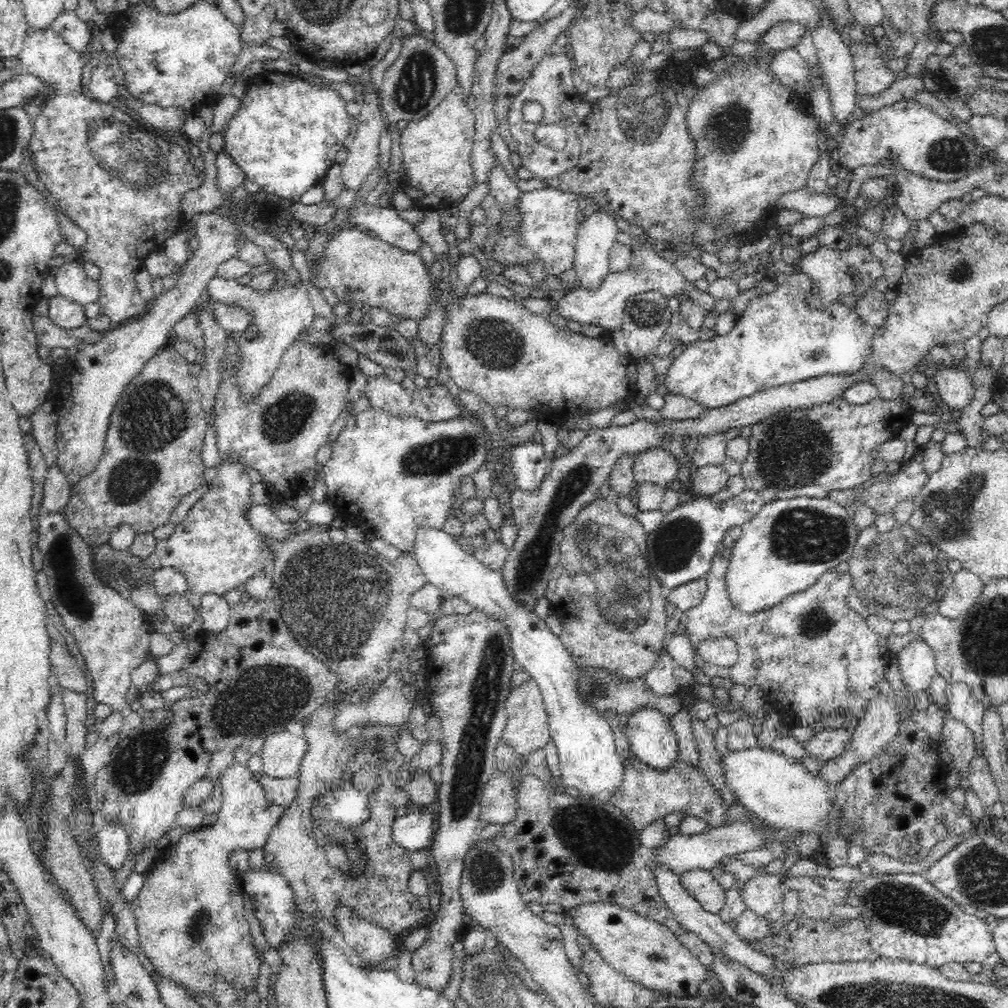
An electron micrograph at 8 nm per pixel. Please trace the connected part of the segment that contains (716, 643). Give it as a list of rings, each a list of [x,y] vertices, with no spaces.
[[[728,637],[711,638],[700,642],[698,654],[711,665],[735,669],[739,660],[739,648],[734,639]]]

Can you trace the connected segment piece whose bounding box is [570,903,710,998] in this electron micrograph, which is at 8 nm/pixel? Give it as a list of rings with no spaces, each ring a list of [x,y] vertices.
[[[612,903],[582,904],[575,909],[571,921],[577,930],[589,939],[600,956],[623,974],[628,980],[644,985],[656,986],[652,990],[662,990],[676,997],[696,997],[698,986],[708,978],[708,966],[702,962],[665,924],[652,918],[640,916],[627,908]]]

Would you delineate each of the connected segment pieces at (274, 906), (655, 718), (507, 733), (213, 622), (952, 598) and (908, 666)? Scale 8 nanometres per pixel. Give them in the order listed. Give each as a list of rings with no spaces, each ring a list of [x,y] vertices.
[[[265,866],[253,870],[248,868],[246,872],[239,875],[242,883],[242,896],[249,896],[253,902],[255,916],[258,919],[261,930],[266,938],[268,946],[278,951],[279,944],[291,932],[291,926],[296,922],[296,914],[291,910],[292,890],[283,880],[283,876],[276,870]]]
[[[650,707],[628,718],[624,731],[634,756],[647,767],[666,773],[679,760],[678,740],[669,718]]]
[[[526,679],[518,688],[510,691],[505,702],[507,711],[507,724],[503,731],[502,742],[509,745],[520,755],[526,757],[537,749],[544,749],[552,736],[548,727],[548,712],[544,705],[542,691],[538,688],[534,679]]]
[[[205,594],[201,597],[199,617],[202,623],[202,632],[208,637],[210,634],[220,634],[230,620],[231,608],[222,596]]]
[[[968,569],[957,571],[953,574],[953,582],[945,592],[937,612],[952,620],[960,618],[972,604],[978,602],[984,585],[985,580],[977,573]]]
[[[916,638],[895,655],[905,688],[924,691],[937,674],[935,656],[926,641]]]

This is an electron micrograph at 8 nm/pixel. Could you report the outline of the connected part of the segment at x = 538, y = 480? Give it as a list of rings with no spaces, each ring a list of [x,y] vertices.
[[[527,441],[511,448],[509,471],[516,480],[516,486],[526,492],[537,491],[547,474],[546,454],[542,443]]]

